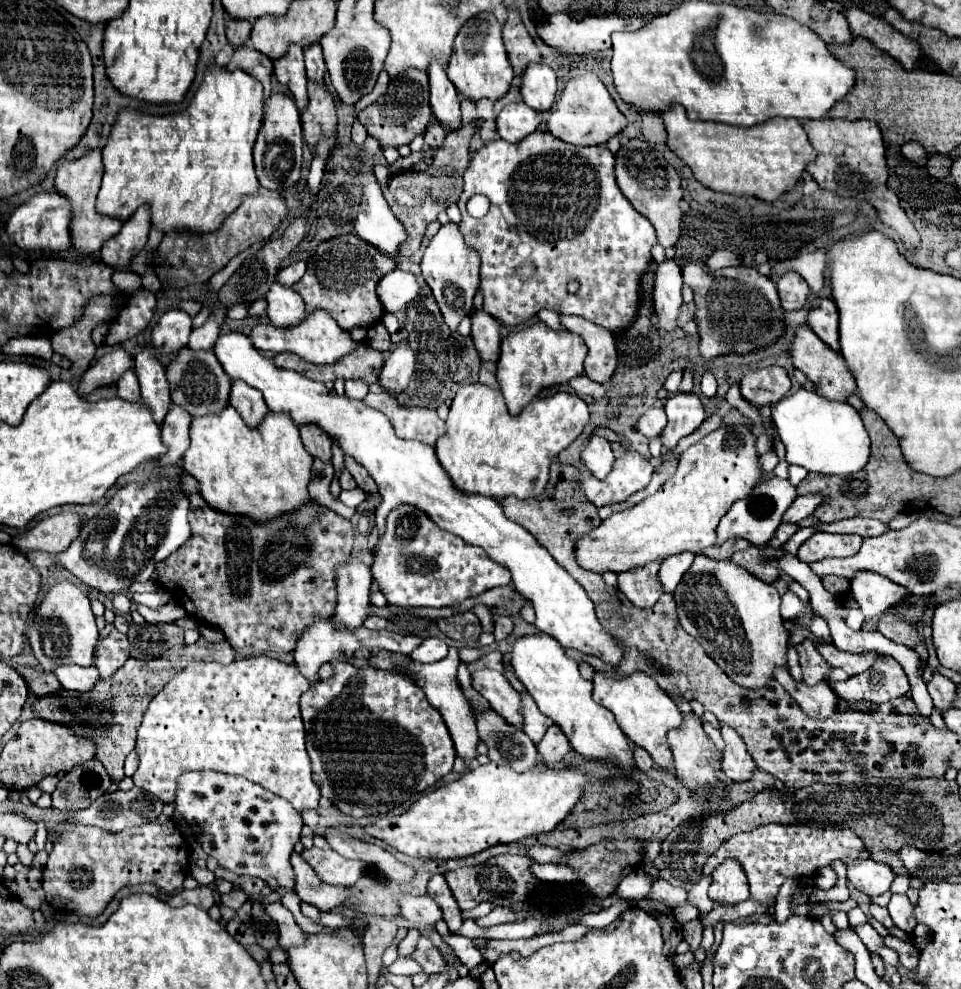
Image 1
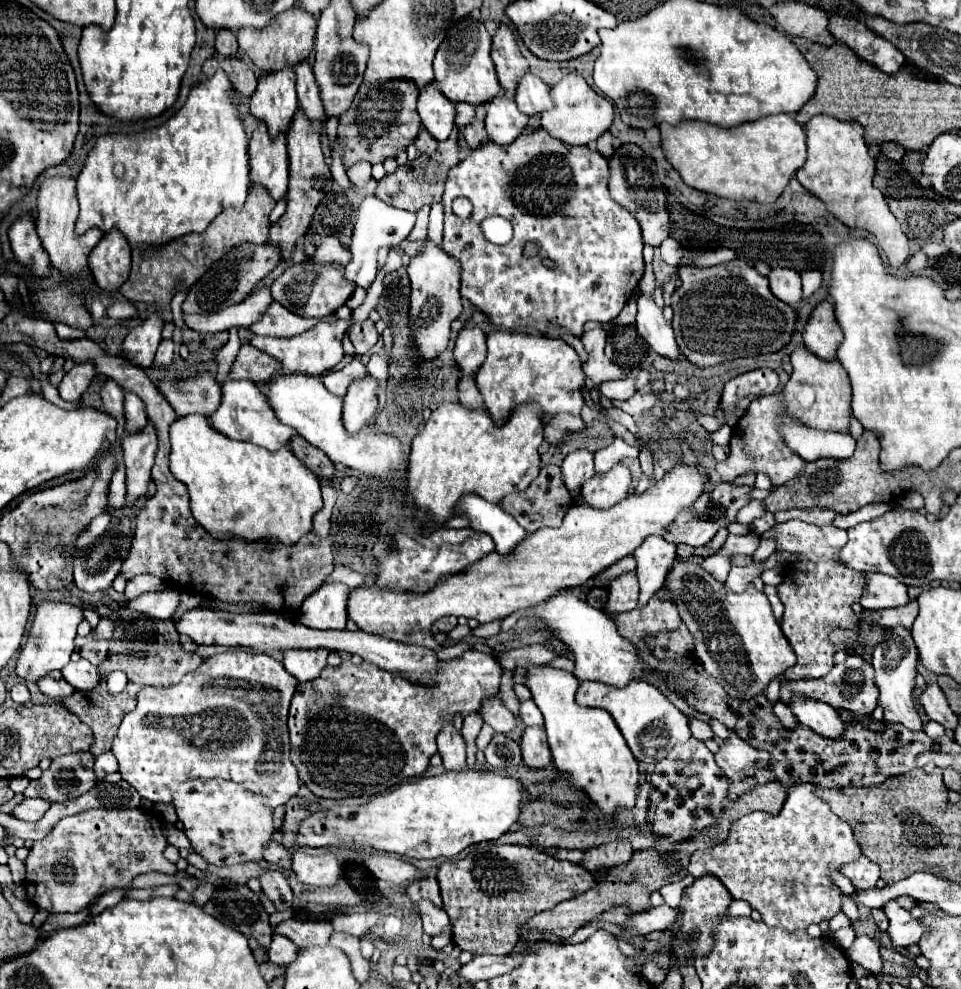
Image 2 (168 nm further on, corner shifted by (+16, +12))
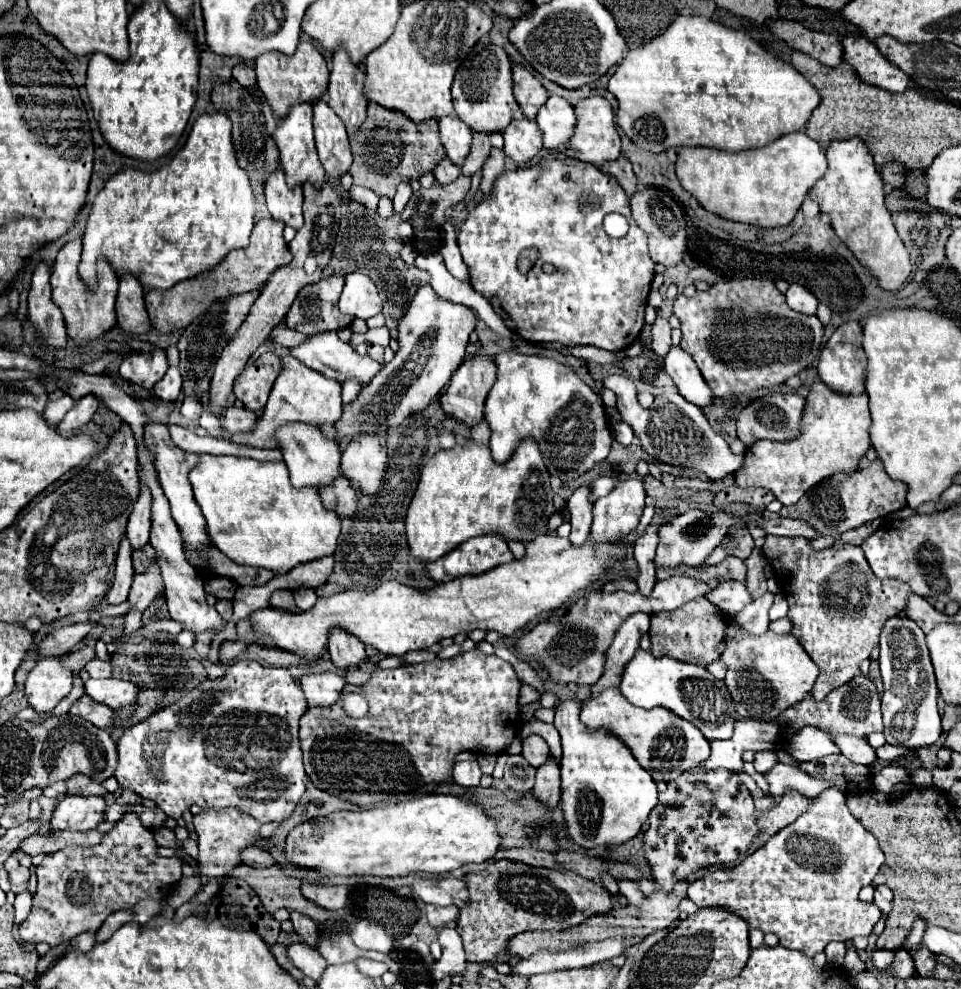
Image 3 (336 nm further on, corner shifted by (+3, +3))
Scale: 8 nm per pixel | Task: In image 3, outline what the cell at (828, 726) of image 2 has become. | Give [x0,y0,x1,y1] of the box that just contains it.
[833,735,877,767]

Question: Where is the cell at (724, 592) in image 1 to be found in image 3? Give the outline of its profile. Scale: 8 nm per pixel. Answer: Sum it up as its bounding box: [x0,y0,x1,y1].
[721,617,819,721]

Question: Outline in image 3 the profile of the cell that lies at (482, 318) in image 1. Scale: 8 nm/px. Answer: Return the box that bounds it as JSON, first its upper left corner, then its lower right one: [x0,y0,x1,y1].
[439,357,497,427]

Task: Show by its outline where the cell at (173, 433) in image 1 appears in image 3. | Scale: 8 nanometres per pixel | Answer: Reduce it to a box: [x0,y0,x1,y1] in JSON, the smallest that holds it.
[127,483,151,551]

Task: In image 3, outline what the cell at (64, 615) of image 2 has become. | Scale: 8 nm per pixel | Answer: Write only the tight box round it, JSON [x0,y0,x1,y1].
[25,657,73,715]

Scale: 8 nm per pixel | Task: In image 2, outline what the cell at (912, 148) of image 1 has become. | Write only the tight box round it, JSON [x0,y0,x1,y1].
[880,142,906,162]

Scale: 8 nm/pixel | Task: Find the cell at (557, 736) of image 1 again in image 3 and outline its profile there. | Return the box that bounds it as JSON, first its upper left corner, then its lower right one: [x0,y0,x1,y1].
[533,759,561,809]

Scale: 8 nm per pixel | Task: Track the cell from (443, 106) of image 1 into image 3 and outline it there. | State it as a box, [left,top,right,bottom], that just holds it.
[439,117,471,165]

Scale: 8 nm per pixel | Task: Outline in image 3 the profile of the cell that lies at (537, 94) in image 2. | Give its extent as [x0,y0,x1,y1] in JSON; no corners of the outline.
[537,95,575,149]

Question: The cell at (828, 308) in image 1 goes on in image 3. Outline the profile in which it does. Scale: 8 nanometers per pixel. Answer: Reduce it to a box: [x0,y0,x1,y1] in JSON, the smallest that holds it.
[817,321,865,395]

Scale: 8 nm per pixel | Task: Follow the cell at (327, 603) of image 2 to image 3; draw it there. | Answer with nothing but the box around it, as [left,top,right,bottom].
[329,629,367,671]

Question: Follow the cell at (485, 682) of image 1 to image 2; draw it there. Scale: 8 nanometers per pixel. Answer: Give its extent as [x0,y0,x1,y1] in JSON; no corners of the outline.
[480,694,516,732]

